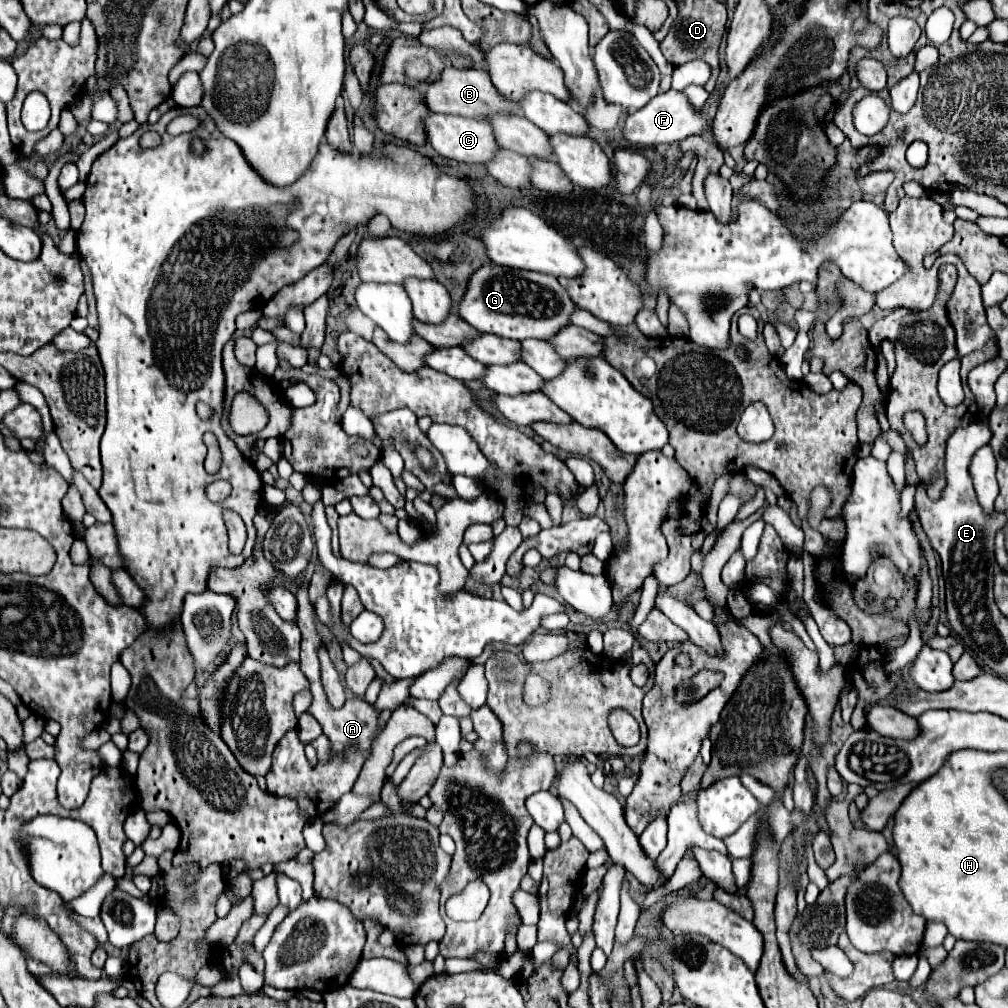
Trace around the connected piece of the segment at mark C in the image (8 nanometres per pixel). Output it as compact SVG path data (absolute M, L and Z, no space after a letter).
M431 114L425 118L427 128L427 140L429 144L441 154L443 158L463 162L463 164L487 164L491 158L495 158L499 144L493 136L491 124L485 120L471 120L463 116L447 116L447 114Z

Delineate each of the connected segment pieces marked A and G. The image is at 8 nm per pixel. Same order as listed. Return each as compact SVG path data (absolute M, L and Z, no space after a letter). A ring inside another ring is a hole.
M301 584L301 588L297 590L297 600L299 600L297 626L301 628L301 634L303 634L303 640L301 640L301 670L307 676L307 680L311 682L311 694L313 694L313 700L311 700L311 706L307 708L307 712L321 724L323 734L331 740L333 758L327 764L317 764L315 768L311 768L305 754L299 752L297 732L291 730L279 740L279 744L273 752L273 764L271 764L271 770L265 776L265 782L267 782L267 792L277 794L277 796L295 798L299 802L301 812L307 818L315 818L321 812L327 812L329 808L333 808L333 804L339 802L339 798L353 788L353 784L359 776L359 770L361 770L365 758L369 756L369 748L371 748L373 738L375 738L379 714L363 698L355 698L355 696L349 698L341 710L331 708L331 704L325 698L323 686L321 686L319 658L317 658L317 648L323 642L323 638L317 632L315 610L313 610L313 606L307 598L307 586L305 584ZM309 804L315 810L309 810Z
M489 264L481 266L471 276L459 312L461 318L479 332L497 334L511 340L547 340L569 324L569 316L575 308L575 302L569 298L567 290L559 284L557 278L549 274Z

